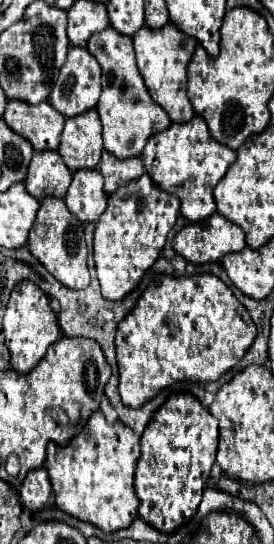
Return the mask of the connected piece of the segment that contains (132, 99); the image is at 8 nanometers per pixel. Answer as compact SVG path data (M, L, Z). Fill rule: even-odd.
M107 27L105 31L99 31L89 39L87 49L99 61L103 71L103 91L95 107L103 123L103 145L119 159L135 157L143 151L147 137L167 129L171 125L171 119L163 111L163 107L153 103L153 97L149 95L145 81L137 71L131 37L121 35L113 27Z

